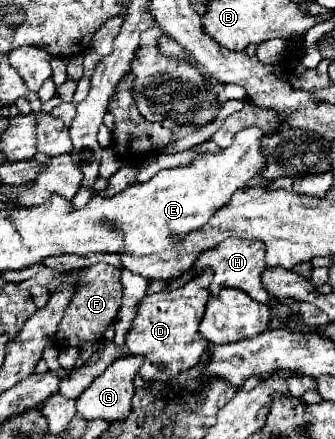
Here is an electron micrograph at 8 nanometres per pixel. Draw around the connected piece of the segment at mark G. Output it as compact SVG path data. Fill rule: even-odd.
M126 356L122 360L116 360L114 364L110 364L106 368L104 374L100 374L90 386L88 390L84 390L84 394L76 400L76 408L78 408L78 414L86 420L96 420L96 418L106 418L106 420L124 420L128 418L132 406L130 406L130 400L134 396L134 378L140 370L140 366L144 364L144 358L142 356Z

